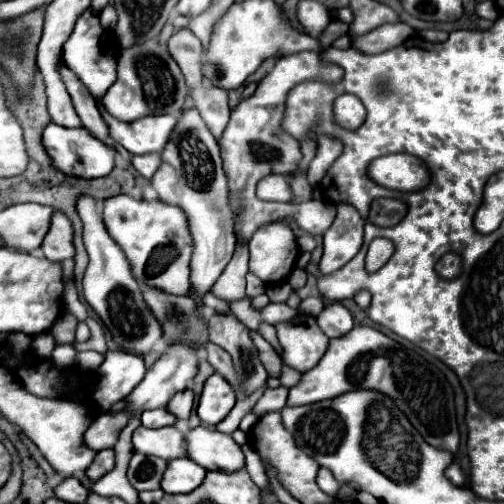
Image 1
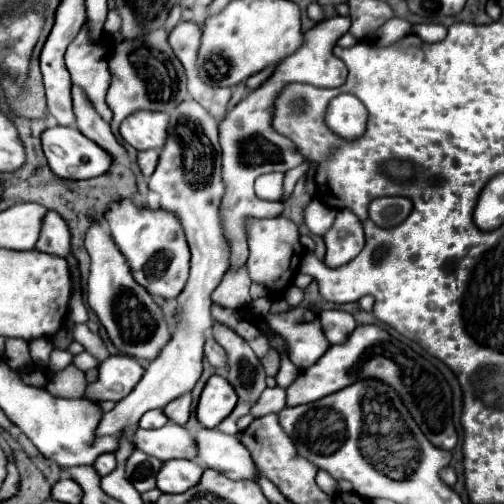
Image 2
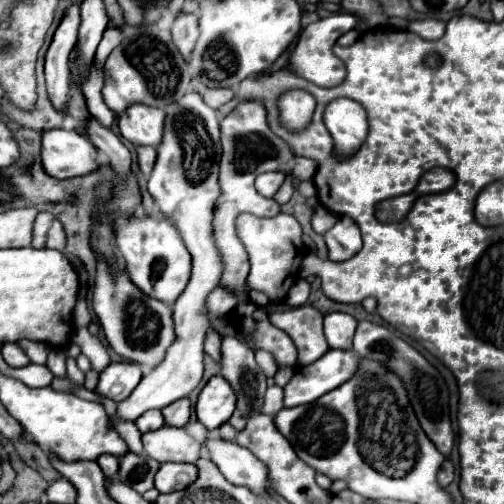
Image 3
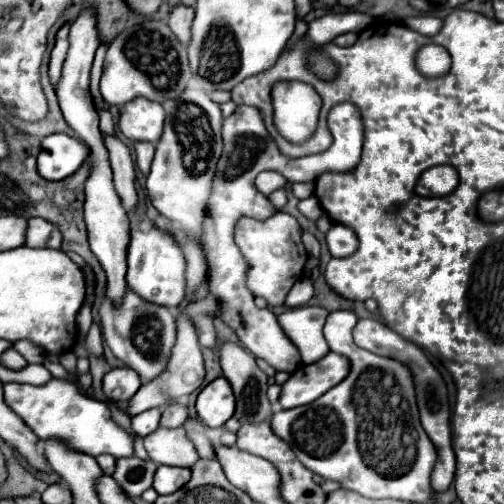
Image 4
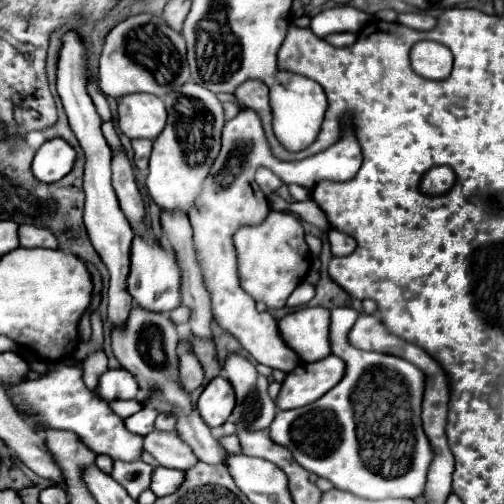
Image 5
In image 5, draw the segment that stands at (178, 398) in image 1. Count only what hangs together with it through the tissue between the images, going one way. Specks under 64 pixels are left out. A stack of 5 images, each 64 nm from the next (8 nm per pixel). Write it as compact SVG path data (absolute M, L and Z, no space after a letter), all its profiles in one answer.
M162 412L156 418L156 430L174 430L176 428L176 416L170 412Z

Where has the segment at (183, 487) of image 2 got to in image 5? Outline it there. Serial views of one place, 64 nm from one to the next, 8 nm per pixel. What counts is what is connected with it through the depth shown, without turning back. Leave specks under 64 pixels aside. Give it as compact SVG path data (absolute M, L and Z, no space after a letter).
M158 466L158 468L154 470L150 490L152 490L156 496L168 496L168 494L176 492L182 482L184 482L184 472L182 472L182 470L172 470L172 468Z

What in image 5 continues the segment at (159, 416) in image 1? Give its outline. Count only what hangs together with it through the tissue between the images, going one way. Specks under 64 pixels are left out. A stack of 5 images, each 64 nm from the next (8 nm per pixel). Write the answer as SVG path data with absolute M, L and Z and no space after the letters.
M142 408L140 412L136 412L130 418L126 418L124 424L126 424L126 428L130 432L146 436L146 434L150 434L154 430L156 416L158 416L158 410L154 410L154 408Z

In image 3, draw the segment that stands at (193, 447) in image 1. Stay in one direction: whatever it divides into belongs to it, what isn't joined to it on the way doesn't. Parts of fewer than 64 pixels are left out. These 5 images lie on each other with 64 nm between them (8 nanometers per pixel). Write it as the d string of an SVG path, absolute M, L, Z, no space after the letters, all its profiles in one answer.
M206 438L204 448L208 458L218 466L224 478L236 486L248 486L256 494L264 494L268 488L268 472L264 464L248 452L248 448L224 438Z

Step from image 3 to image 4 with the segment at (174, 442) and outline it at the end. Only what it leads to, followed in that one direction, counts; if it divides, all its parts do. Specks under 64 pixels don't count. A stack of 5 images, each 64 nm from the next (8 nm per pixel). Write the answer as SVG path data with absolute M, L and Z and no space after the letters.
M158 428L144 436L144 448L156 464L190 468L200 456L192 440L188 440L184 428Z

